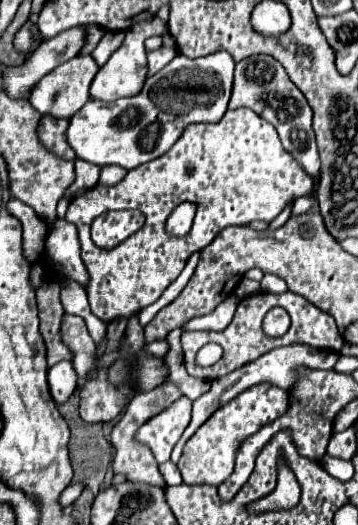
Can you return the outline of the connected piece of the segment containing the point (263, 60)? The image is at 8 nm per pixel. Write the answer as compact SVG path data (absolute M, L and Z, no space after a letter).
M251 55L235 65L235 83L229 109L237 107L249 107L259 117L269 121L277 129L283 147L297 159L297 163L301 163L307 175L313 179L319 177L319 153L311 129L311 117L313 117L311 107L305 95L287 77L283 65L277 63L277 59L273 59L271 55Z

